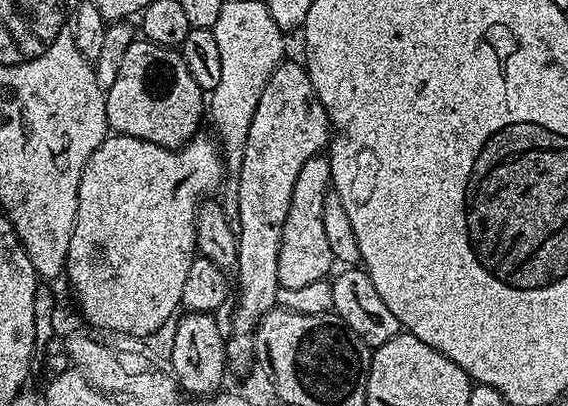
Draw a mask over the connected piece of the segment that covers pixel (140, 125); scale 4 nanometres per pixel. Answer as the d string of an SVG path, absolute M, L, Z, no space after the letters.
M139 37L133 45L129 45L124 59L121 60L121 70L113 80L113 85L106 88L107 125L114 134L137 137L141 141L156 143L162 147L178 149L200 134L199 127L205 123L205 92L193 81L193 73L185 65L182 54L178 50L149 43Z

